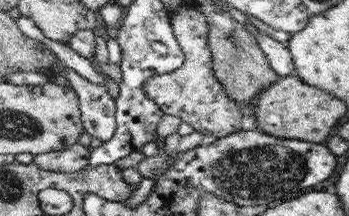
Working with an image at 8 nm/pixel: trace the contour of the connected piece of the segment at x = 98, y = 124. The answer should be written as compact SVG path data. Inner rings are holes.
M66 68L60 69L58 74L62 75L72 85L72 89L77 93L79 97L79 108L81 111L81 120L83 121L84 132L88 133L96 139L101 139L103 142L108 141L115 132L115 99L112 98L105 86L98 86L90 83L80 77L74 69Z

